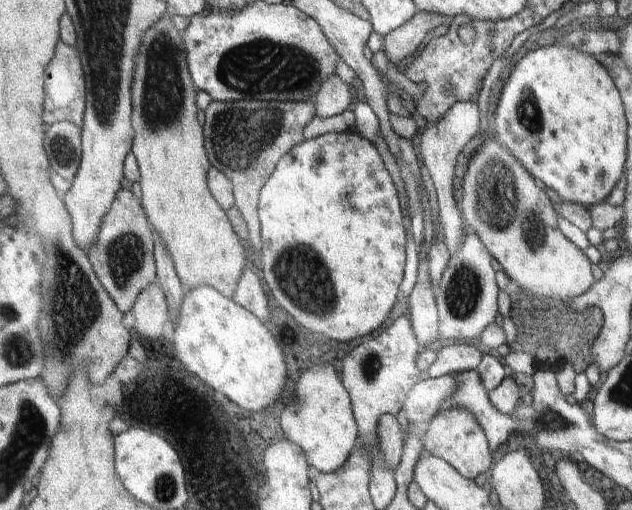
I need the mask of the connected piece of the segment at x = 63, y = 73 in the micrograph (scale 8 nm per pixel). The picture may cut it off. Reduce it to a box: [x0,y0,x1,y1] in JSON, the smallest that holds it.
[43,38,87,128]

